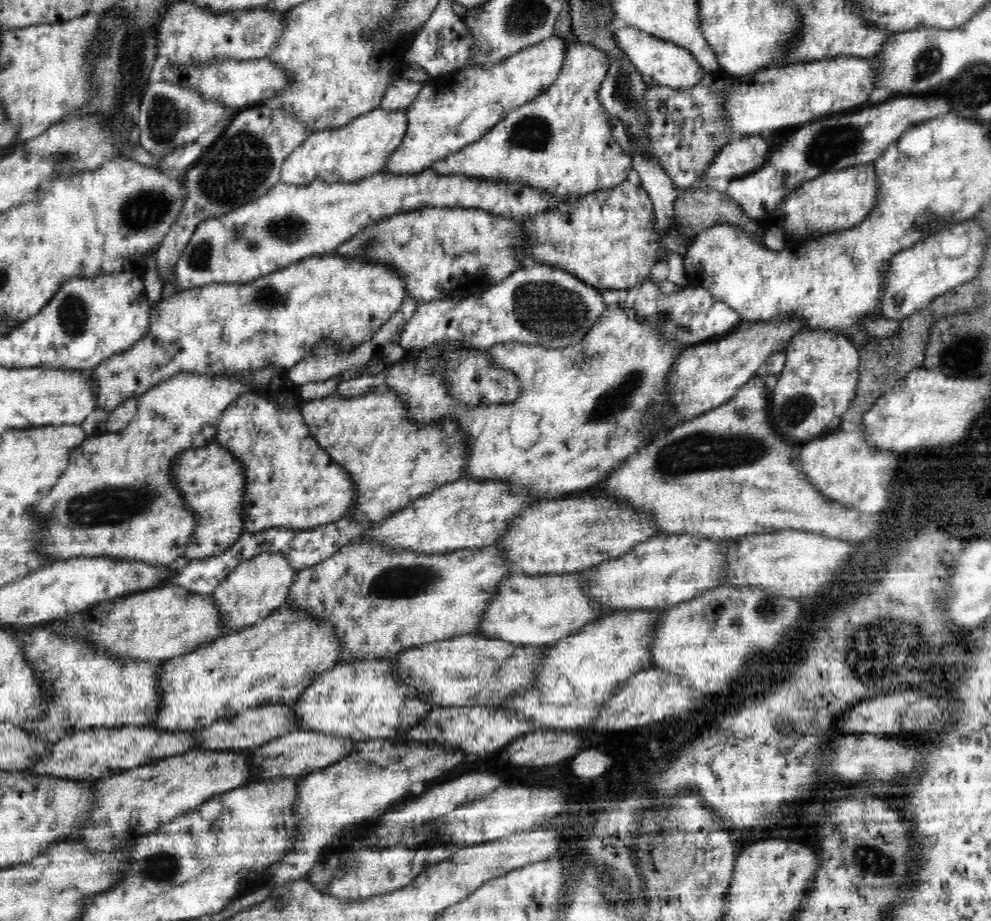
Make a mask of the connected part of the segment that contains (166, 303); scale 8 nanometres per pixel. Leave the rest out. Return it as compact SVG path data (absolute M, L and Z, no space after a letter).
M335 252L315 255L250 282L213 283L180 290L172 298L163 298L157 310L152 310L150 326L142 340L126 352L115 354L95 369L86 371L90 371L89 375L97 382L97 406L110 411L132 394L144 394L176 372L221 376L223 370L230 376L234 372L256 370L268 364L287 370L302 360L320 338L331 338L341 350L352 350L364 340L368 342L406 297L405 282L391 264L379 260L354 260Z

